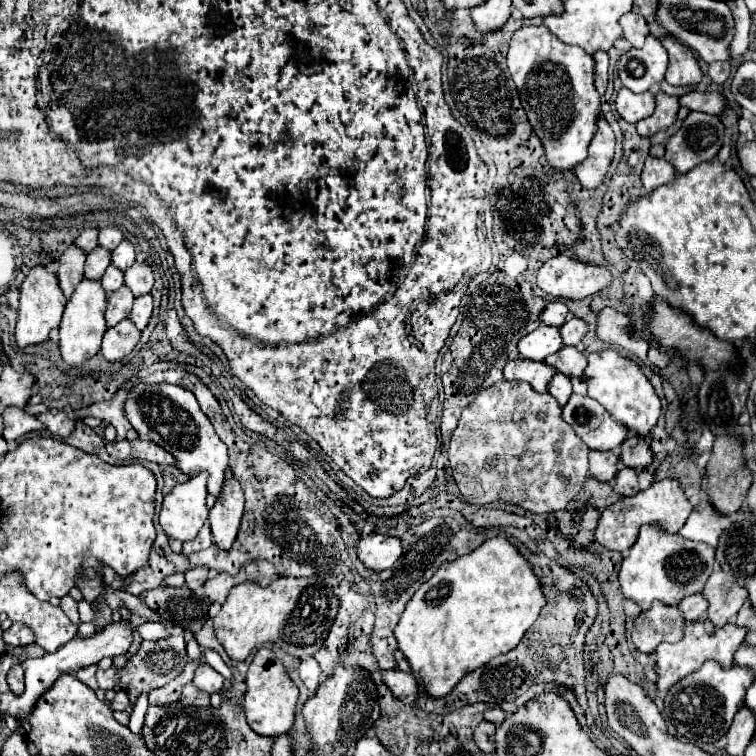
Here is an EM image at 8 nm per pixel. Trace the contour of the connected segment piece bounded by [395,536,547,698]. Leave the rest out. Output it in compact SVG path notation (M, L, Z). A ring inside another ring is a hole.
M497 536L485 540L477 550L443 564L431 580L421 584L421 588L407 602L403 616L395 626L395 638L413 672L421 674L427 694L433 698L441 698L449 694L463 676L487 664L495 656L513 650L523 634L537 620L543 604L547 604L545 594L531 564L507 538Z

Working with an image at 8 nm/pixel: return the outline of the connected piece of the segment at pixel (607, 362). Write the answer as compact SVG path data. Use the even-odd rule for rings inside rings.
M607 348L603 352L593 352L587 356L587 360L589 360L589 366L585 370L585 382L589 386L587 396L597 400L617 422L625 424L629 430L647 436L657 424L657 418L661 414L661 402L649 378L643 374L641 366L635 360L621 356L613 348Z

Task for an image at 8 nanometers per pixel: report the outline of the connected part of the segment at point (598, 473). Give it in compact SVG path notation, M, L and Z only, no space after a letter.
M591 450L589 452L589 472L593 478L601 482L611 482L619 470L619 452L609 450L609 452L599 452Z

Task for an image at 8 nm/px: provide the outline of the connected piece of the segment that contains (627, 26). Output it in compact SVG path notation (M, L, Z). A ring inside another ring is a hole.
M627 12L621 16L619 20L621 28L623 28L623 36L631 42L633 48L641 48L647 34L649 34L649 28L647 28L647 22L643 16L635 14L635 12Z

